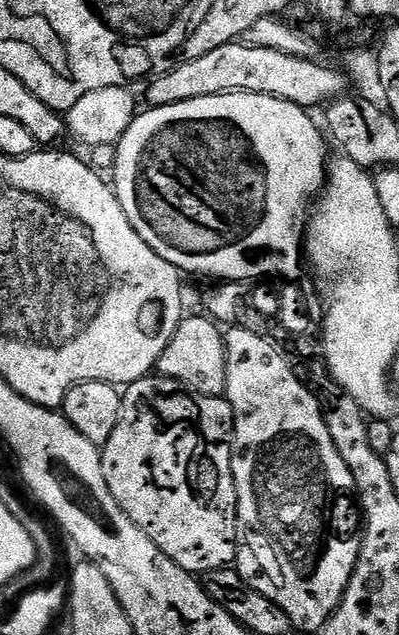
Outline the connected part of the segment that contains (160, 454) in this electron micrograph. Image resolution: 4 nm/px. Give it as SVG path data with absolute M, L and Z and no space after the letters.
M146 377L128 384L124 388L121 397L121 416L115 425L115 433L101 447L101 464L103 465L103 481L107 481L107 489L111 489L111 497L155 541L175 565L179 565L190 575L204 577L208 571L214 571L220 567L229 567L237 558L237 494L235 493L235 481L233 480L233 470L231 461L233 460L233 407L229 404L228 399L215 395L199 395L177 383L173 379L163 379L160 377Z

